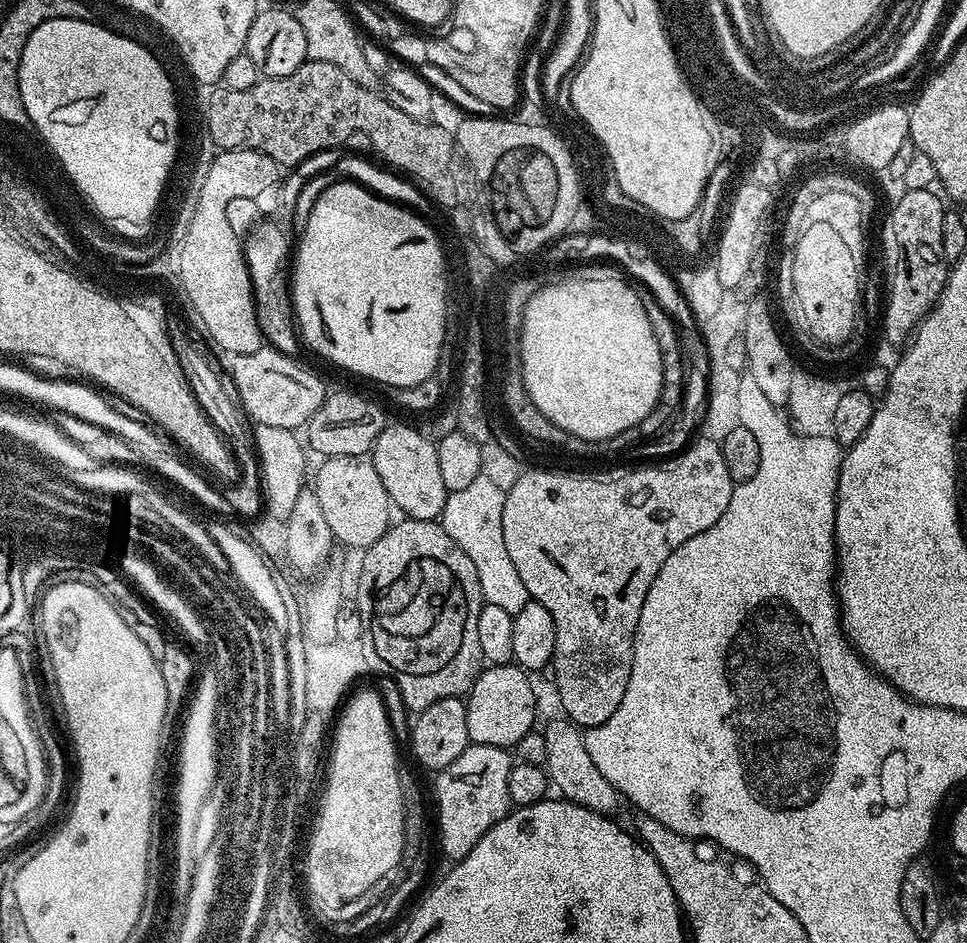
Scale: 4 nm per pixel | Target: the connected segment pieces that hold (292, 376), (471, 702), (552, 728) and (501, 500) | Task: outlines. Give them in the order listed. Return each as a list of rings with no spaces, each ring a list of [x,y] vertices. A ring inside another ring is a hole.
[[[262,346],[254,350],[254,354],[232,356],[230,362],[230,384],[249,421],[275,428],[300,430],[307,425],[318,406],[322,406],[326,395],[323,382],[310,369],[303,368],[295,356],[282,354],[277,348]]]
[[[515,662],[494,664],[481,671],[466,697],[466,726],[471,743],[515,749],[515,744],[531,730],[536,720],[536,692],[528,680],[531,680],[529,673]]]
[[[558,716],[550,721],[544,730],[544,761],[545,771],[548,773],[549,783],[559,792],[563,799],[583,808],[594,810],[610,816],[620,803],[620,796],[616,788],[599,773],[597,766],[591,761],[581,729],[570,720]]]
[[[480,473],[465,489],[449,493],[440,523],[455,544],[474,562],[481,599],[516,615],[522,606],[528,604],[530,597],[506,551],[502,533],[502,511],[505,509],[506,496],[507,491],[499,488],[495,477]]]

